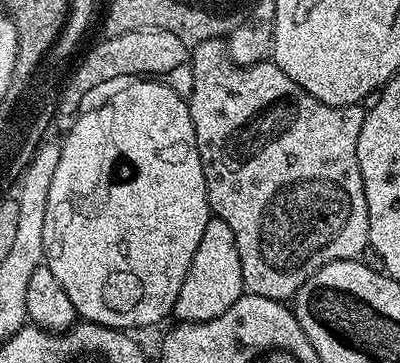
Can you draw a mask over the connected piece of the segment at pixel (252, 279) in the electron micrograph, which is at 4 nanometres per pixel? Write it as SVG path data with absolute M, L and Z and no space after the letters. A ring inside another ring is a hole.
M214 39L192 46L193 90L187 94L191 123L195 127L195 139L199 147L199 159L203 163L203 175L207 183L209 208L231 231L235 231L235 243L239 247L239 263L243 267L243 283L248 292L266 297L272 301L288 302L296 297L297 289L315 271L332 261L351 261L362 256L369 244L369 216L367 199L363 191L363 179L359 171L357 144L359 131L363 127L366 110L361 105L328 105L315 99L303 87L296 85L272 60L260 61L254 65L235 65L228 55L224 40Z

